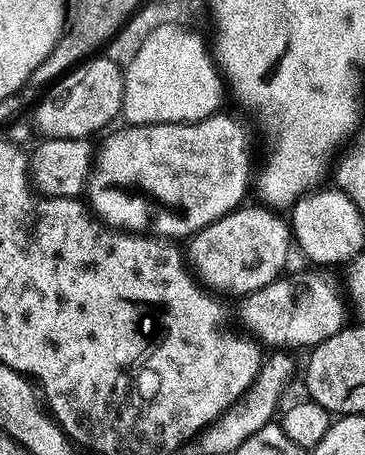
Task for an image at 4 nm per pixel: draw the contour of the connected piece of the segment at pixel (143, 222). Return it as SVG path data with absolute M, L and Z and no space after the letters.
M217 113L211 115L208 119L203 119L197 123L145 123L143 125L124 125L121 131L116 131L104 145L99 147L98 156L94 161L94 170L90 176L90 182L86 188L87 198L90 200L90 205L99 218L105 223L117 226L127 231L137 233L143 232L145 229L151 228L155 234L161 237L169 237L174 241L183 240L185 237L191 237L196 232L201 231L206 225L210 225L214 221L218 221L224 215L230 214L245 202L244 194L248 191L248 186L253 186L254 167L253 156L250 155L244 159L244 147L240 147L240 139L250 139L250 135L240 135L240 129L245 125L239 118L231 119L225 113Z

